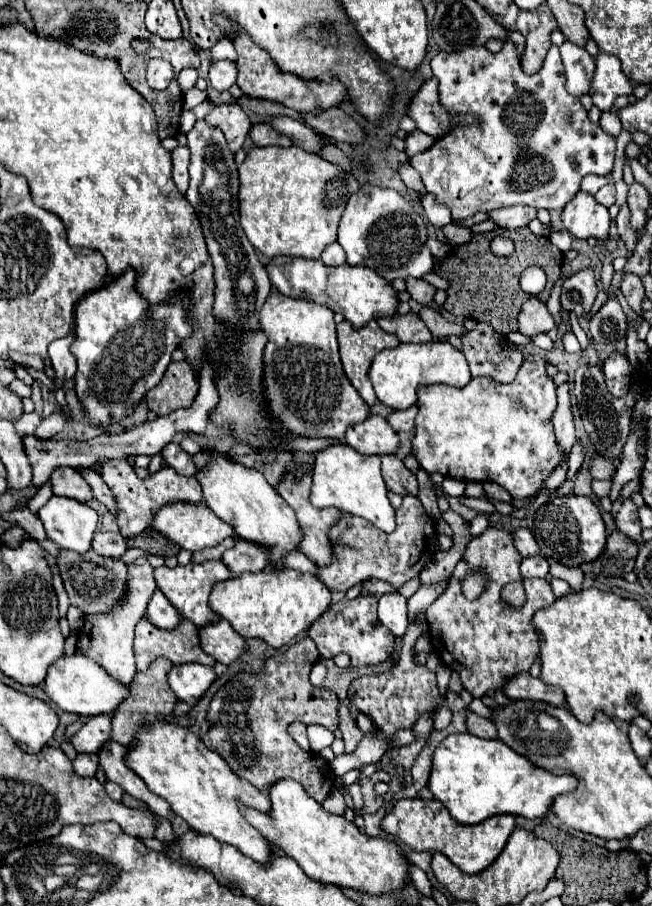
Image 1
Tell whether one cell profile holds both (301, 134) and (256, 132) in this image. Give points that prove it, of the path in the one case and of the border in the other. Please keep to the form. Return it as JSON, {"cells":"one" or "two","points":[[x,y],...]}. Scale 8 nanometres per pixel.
{"cells":"two","points":[[266,119],[269,123],[272,123],[276,127],[276,130],[279,130],[282,134],[289,136],[292,139],[293,145]]}

